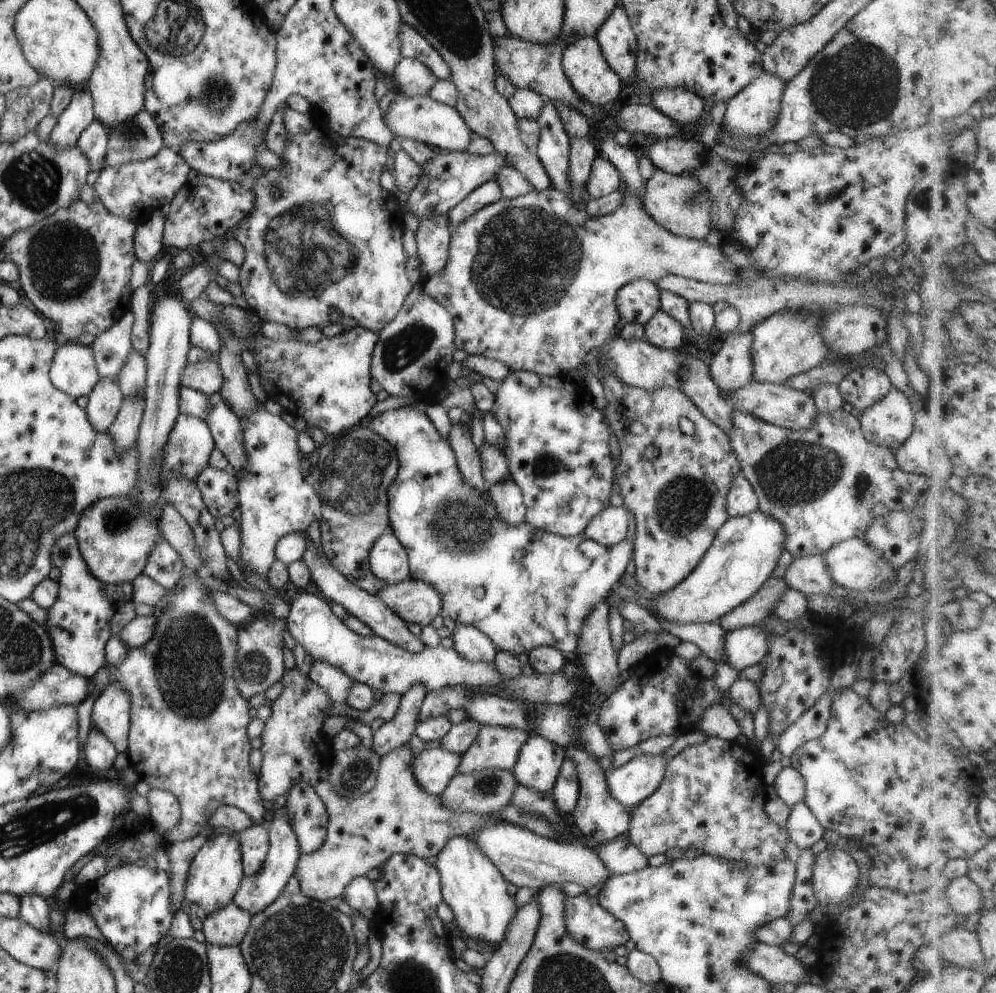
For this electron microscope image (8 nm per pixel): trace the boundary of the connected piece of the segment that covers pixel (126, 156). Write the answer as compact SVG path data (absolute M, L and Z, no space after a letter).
M145 109L139 110L124 127L107 128L105 132L105 167L147 160L164 147L161 133Z

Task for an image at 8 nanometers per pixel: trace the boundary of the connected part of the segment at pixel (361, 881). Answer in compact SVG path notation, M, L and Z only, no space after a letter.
M365 875L356 876L347 883L340 896L343 902L353 908L355 912L359 912L361 916L375 922L375 916L379 909L372 880L367 879Z

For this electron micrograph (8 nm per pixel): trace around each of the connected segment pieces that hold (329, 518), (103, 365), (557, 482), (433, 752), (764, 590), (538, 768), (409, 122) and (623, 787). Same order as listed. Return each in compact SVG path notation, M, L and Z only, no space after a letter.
M355 425L339 436L324 439L317 452L312 457L308 481L321 500L322 553L330 566L353 586L377 595L386 582L373 576L367 554L375 538L389 527L386 493L398 468L395 449L371 430Z
M130 311L125 312L88 344L99 378L117 378L129 352L133 349L129 340L133 319Z
M511 371L494 394L491 409L493 418L503 428L503 454L508 462L509 474L517 483L525 503L524 521L537 530L559 536L582 534L590 518L608 504L609 495L616 490L614 484L615 461L609 450L609 435L601 411L591 405L585 385L569 378L539 376L529 371Z
M440 748L423 749L411 762L413 778L425 794L437 796L445 790L449 780L457 773L457 764L461 762L461 755L447 752Z
M770 576L765 582L741 604L727 611L717 619L723 632L729 632L742 626L757 625L765 616L770 615L775 602L781 598L781 594L787 590L785 580Z
M533 734L519 747L511 774L517 783L548 794L557 780L563 757L565 750Z
M396 94L383 113L383 122L391 130L395 139L407 138L426 144L438 151L463 152L471 142L473 132L467 128L464 120L457 114L455 107L435 102L428 95L420 97L404 97Z
M637 754L606 774L609 796L631 810L659 786L667 759L662 754Z

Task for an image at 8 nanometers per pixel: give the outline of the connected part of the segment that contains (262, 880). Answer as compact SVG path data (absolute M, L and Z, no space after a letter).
M277 808L273 811L273 818L267 828L268 832L268 851L265 856L261 868L252 875L243 875L241 882L237 887L237 892L233 895L232 901L235 906L239 906L241 910L248 912L250 916L265 910L265 906L269 906L270 902L273 902L277 898L278 894L281 894L281 890L295 871L295 864L300 854L298 848L297 838L291 830L291 824L287 822L285 818L285 808Z

